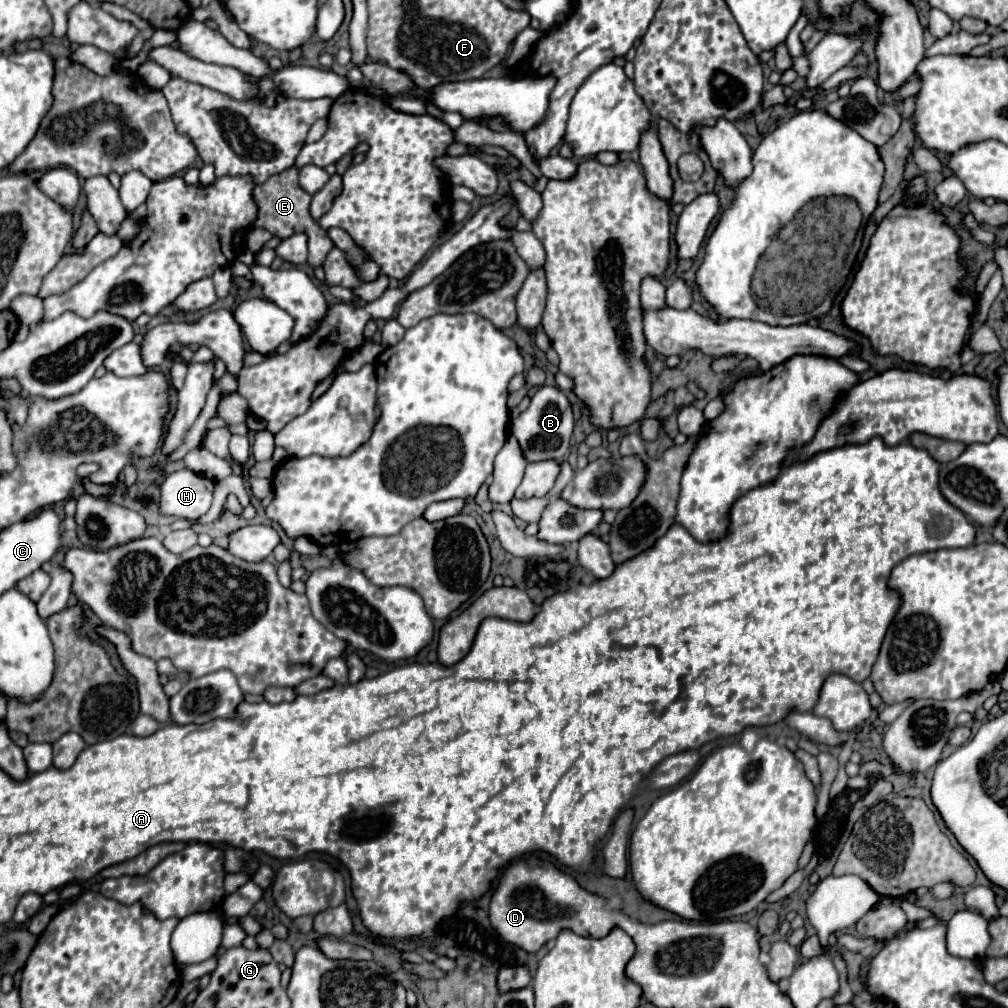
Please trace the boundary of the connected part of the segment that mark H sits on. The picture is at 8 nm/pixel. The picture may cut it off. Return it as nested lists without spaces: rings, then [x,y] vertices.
[[[188,468],[168,474],[160,486],[158,510],[164,516],[196,520],[210,510],[214,482]]]

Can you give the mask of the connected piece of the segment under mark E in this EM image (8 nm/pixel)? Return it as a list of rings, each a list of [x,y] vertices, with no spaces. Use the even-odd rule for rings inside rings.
[[[288,168],[280,174],[270,176],[264,184],[258,184],[254,188],[254,198],[258,202],[258,220],[256,226],[266,228],[268,232],[272,232],[278,238],[286,238],[292,236],[296,232],[306,232],[308,234],[308,264],[312,268],[322,266],[322,262],[326,260],[328,252],[334,248],[334,242],[328,238],[326,230],[322,230],[316,220],[310,216],[310,200],[312,196],[308,192],[304,192],[298,184],[298,168]]]

